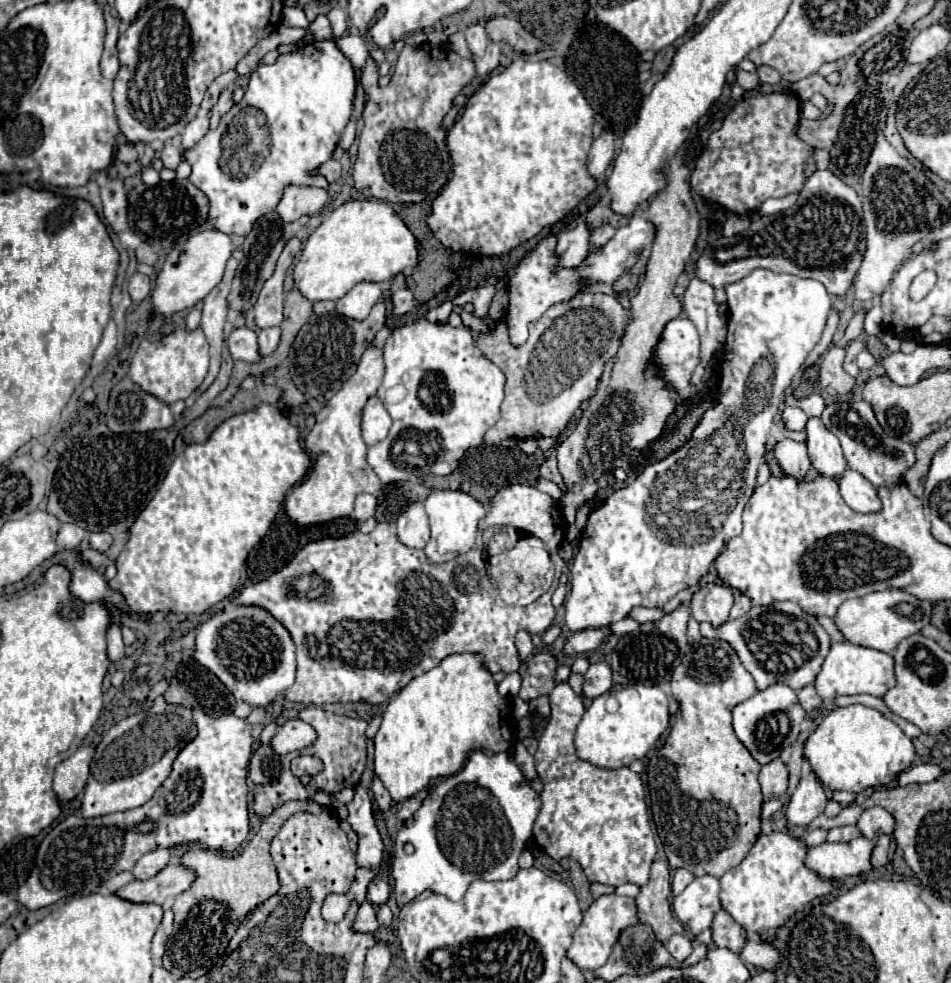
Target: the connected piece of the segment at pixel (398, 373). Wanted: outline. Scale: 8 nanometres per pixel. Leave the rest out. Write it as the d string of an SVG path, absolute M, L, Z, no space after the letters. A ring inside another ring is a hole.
M424 318L396 328L382 348L382 358L384 378L378 398L386 406L392 426L386 440L368 448L366 462L384 484L412 476L420 480L426 474L446 476L454 472L464 452L480 446L486 430L500 420L504 374L482 356L466 326L452 328ZM424 376L426 384L430 384L426 400L420 398ZM396 442L404 444L400 454L392 450Z

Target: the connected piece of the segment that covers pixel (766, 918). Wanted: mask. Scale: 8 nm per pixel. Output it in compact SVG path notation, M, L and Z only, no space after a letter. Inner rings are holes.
M788 832L760 836L748 856L720 878L722 908L746 928L748 934L762 934L780 928L790 916L810 904L814 898L832 892L832 882L820 878L804 866L806 846Z

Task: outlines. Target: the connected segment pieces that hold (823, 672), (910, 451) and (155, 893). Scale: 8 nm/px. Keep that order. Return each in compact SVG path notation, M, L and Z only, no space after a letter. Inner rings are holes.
M834 642L830 652L814 680L816 692L820 698L836 698L836 696L854 696L854 694L870 694L870 696L884 696L896 684L894 676L894 658L886 652L854 646L850 642Z
M846 398L832 400L826 404L822 412L822 422L824 426L840 440L840 446L844 450L844 458L848 468L860 472L872 486L888 486L892 488L898 484L904 476L904 472L914 464L914 448L916 444L908 444L898 438L890 438L884 434L880 428L870 404L864 400L860 402L850 402Z
M168 864L160 874L150 880L134 880L120 888L116 894L134 904L164 904L166 900L178 896L188 890L194 882L194 872L184 868L182 864Z

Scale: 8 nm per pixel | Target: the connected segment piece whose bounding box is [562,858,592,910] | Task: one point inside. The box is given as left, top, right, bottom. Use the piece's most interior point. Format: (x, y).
(581, 885)

